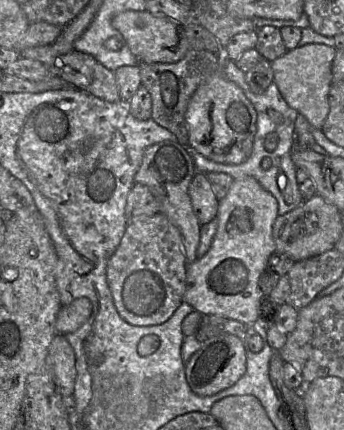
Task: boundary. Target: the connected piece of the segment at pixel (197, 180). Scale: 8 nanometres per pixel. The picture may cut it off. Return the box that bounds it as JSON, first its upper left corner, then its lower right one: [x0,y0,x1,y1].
[188,173,219,226]

